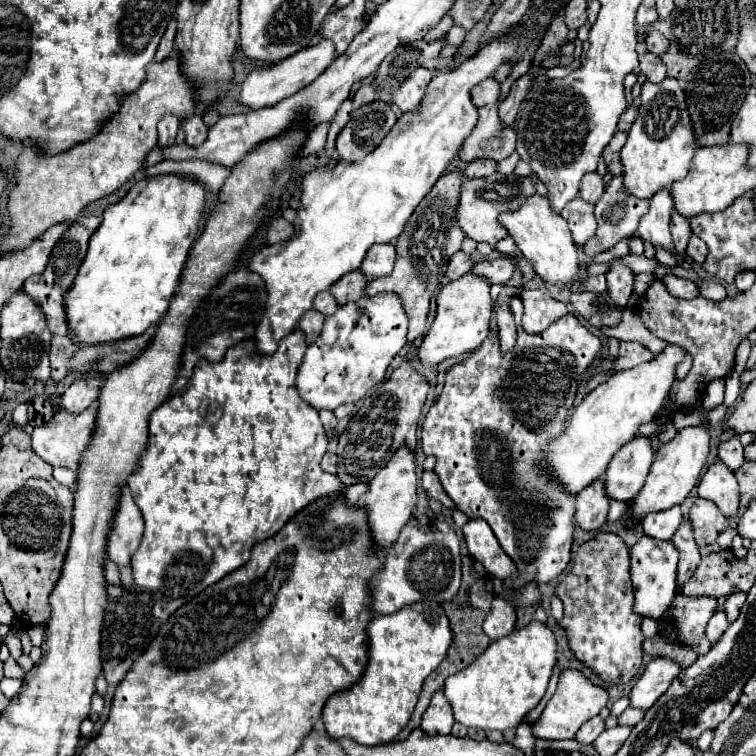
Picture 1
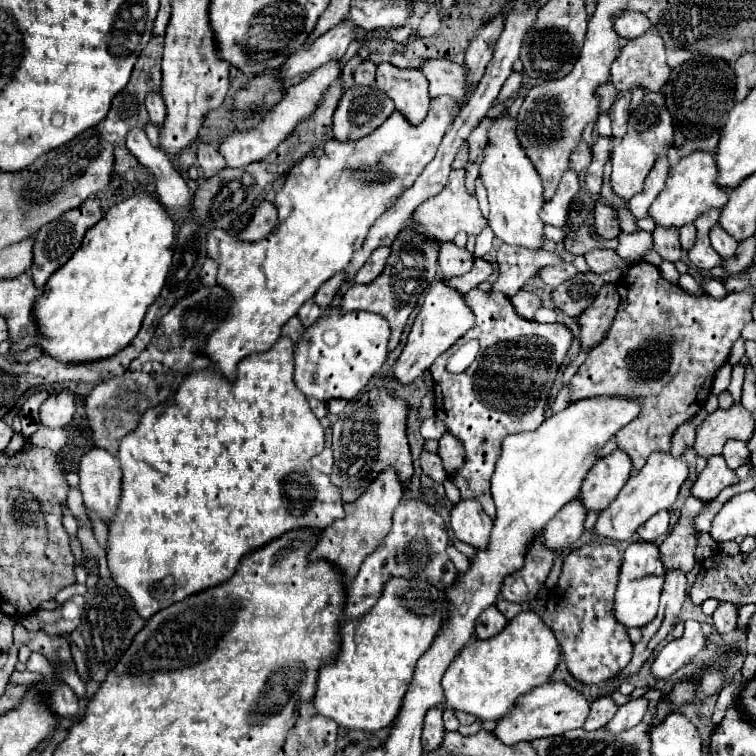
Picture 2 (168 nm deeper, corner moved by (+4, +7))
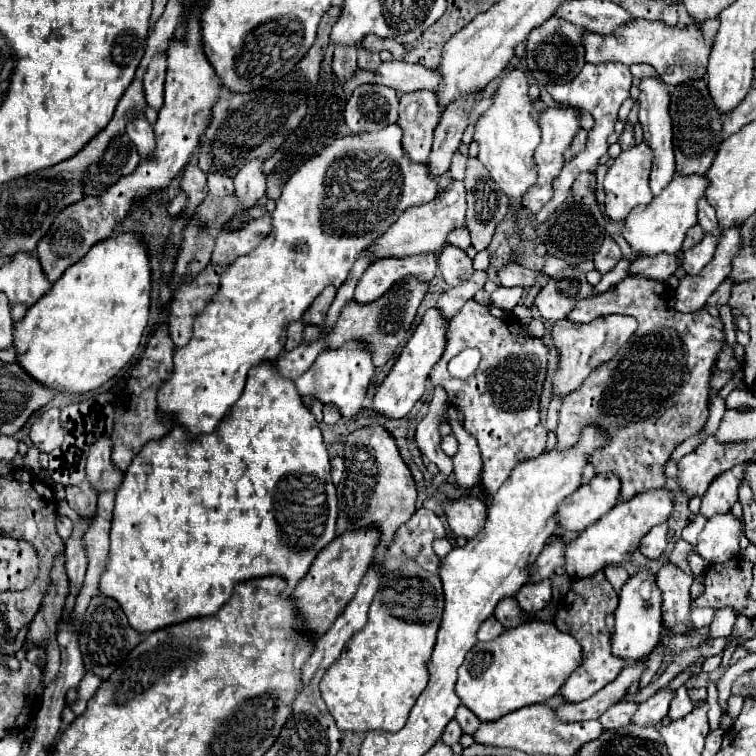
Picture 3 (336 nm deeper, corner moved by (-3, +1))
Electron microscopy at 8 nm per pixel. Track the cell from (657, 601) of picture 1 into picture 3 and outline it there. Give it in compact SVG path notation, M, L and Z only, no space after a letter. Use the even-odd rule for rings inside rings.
M648 570L632 576L620 590L620 602L614 612L614 630L612 630L612 654L622 660L642 662L646 660L662 636L662 618L660 618L662 594L656 586L656 576Z

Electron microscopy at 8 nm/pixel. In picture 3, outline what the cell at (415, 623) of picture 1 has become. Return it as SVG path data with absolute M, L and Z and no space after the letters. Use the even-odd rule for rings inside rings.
M410 560L404 562L398 570L392 570L384 576L378 594L370 604L366 626L348 640L340 658L326 670L326 674L320 680L322 700L326 702L326 708L334 716L340 730L398 732L406 724L406 718L416 698L422 694L428 682L426 662L430 660L432 648L436 644L436 632L440 626L442 610L444 592L438 574L430 574Z

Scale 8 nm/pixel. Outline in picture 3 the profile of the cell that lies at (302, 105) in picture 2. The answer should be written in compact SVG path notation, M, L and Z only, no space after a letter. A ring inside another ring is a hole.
M260 158L252 160L246 166L242 166L238 176L234 178L238 200L242 202L242 206L246 206L246 210L256 206L260 202L260 198L264 196L266 178L262 174L262 164L264 164L264 160L260 160Z

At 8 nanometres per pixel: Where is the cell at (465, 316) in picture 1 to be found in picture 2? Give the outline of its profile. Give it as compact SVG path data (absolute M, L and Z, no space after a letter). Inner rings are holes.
M445 280L435 282L425 296L421 312L417 314L417 320L413 322L407 344L405 344L397 364L395 364L393 376L403 384L413 382L417 376L421 376L439 358L439 354L449 350L473 326L475 326L475 316L469 308L465 296L461 292L455 292Z

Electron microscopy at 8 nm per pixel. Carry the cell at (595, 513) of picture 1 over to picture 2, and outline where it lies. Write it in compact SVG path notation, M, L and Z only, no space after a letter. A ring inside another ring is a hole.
M579 498L571 500L571 504L565 504L559 516L555 516L547 528L543 530L543 540L547 548L551 550L565 550L575 540L583 534L585 530L585 518L587 518L587 508L579 504Z

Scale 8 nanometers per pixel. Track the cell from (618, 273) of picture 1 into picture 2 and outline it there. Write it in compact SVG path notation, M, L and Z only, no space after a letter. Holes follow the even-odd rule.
M605 284L595 302L579 316L577 324L581 326L583 348L595 346L607 336L619 308L619 294L615 288L615 284Z

